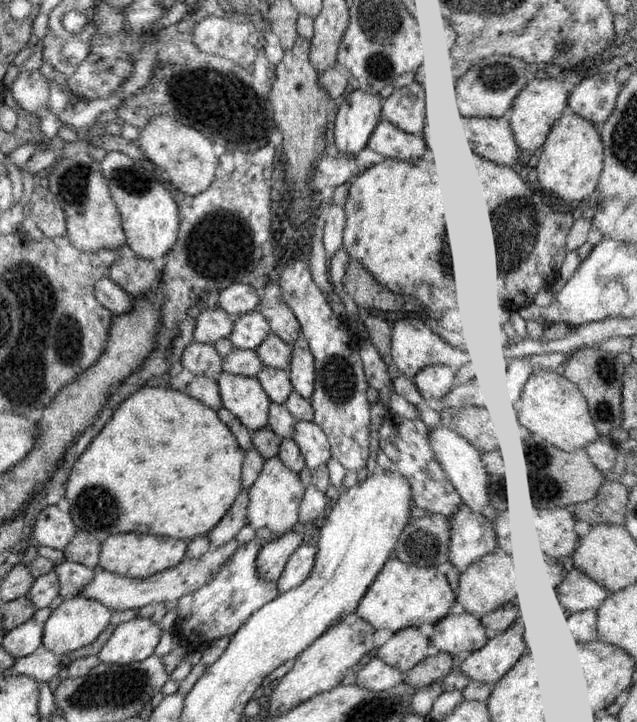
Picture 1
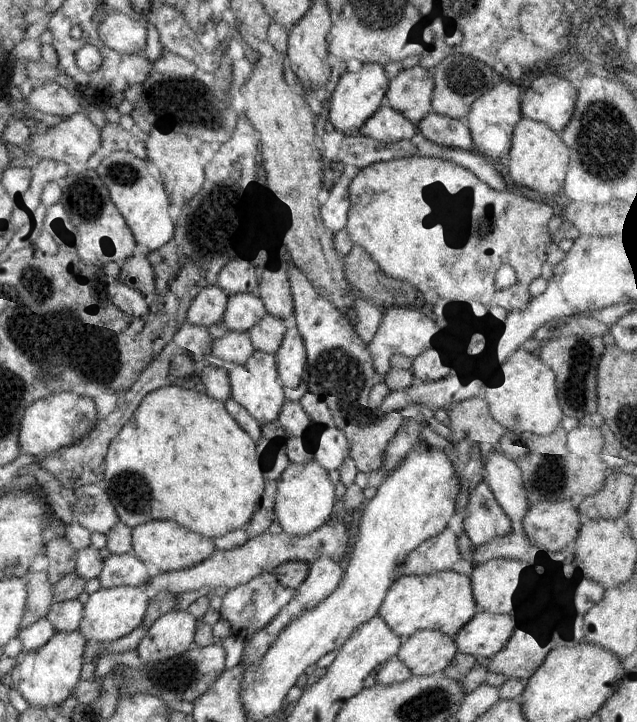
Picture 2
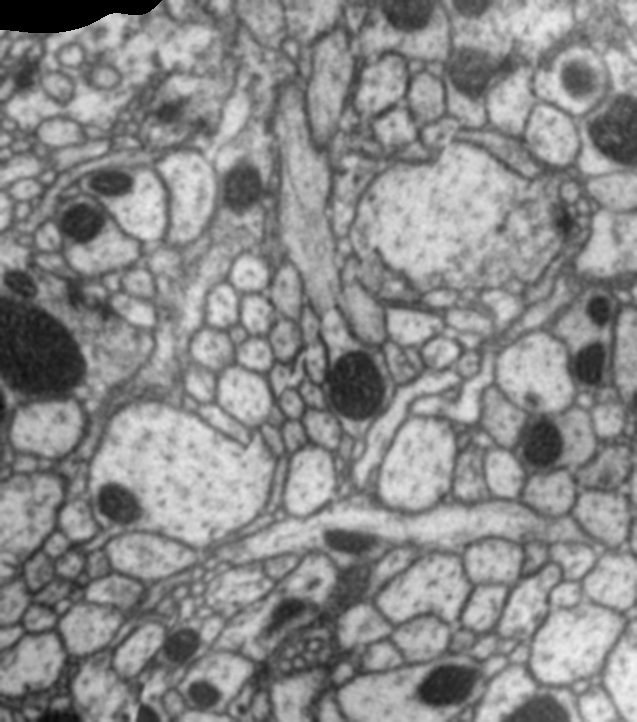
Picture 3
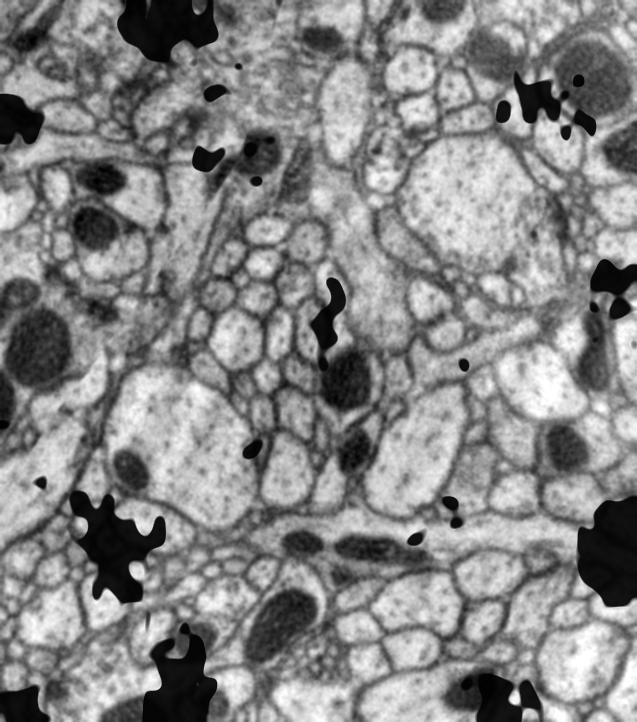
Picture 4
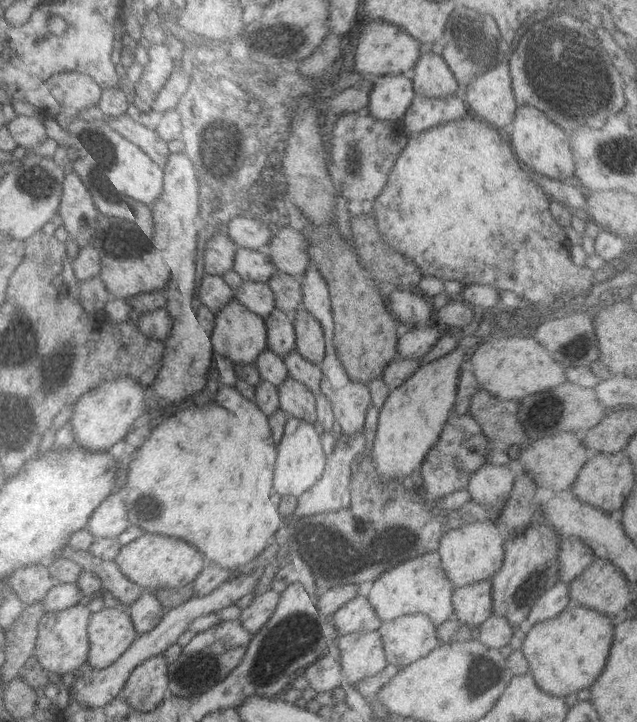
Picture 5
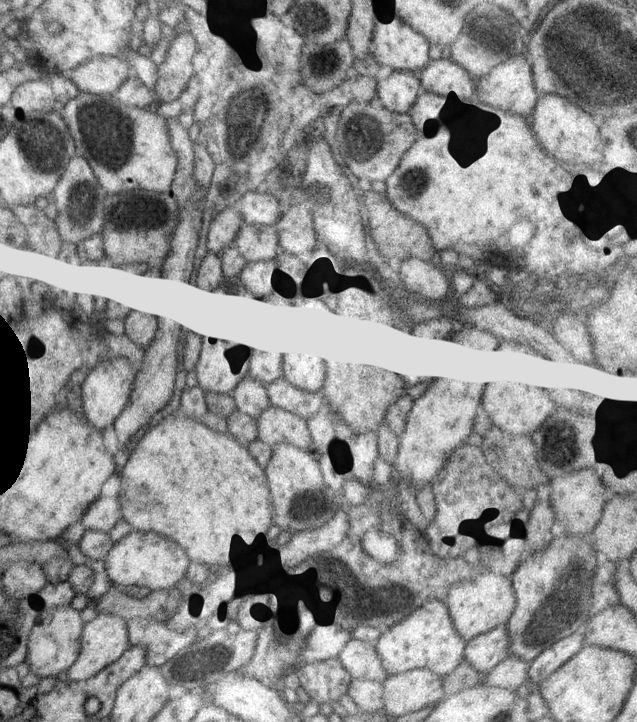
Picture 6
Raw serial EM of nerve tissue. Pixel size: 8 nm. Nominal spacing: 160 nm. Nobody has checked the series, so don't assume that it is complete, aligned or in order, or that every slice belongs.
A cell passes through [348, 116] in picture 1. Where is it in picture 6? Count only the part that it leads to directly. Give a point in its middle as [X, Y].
[397, 45]

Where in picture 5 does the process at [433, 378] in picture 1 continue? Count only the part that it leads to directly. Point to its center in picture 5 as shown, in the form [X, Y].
[418, 342]

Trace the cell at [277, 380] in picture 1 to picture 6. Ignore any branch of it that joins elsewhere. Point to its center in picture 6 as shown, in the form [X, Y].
[266, 359]

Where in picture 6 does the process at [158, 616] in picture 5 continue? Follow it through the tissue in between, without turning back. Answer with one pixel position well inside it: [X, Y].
[162, 644]

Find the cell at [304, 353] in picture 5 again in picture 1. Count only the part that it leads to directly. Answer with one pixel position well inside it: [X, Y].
[302, 372]

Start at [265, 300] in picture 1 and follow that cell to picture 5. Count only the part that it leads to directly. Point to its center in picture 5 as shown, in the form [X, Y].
[289, 252]

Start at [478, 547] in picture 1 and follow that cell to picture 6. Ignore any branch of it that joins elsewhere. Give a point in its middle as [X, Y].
[468, 496]

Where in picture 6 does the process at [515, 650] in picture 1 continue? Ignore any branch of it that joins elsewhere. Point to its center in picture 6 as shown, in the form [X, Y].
[554, 587]

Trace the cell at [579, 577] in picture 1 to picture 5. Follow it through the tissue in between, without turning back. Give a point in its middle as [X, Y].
[574, 557]

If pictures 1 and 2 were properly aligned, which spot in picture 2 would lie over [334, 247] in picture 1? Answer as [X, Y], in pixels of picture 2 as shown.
[337, 240]

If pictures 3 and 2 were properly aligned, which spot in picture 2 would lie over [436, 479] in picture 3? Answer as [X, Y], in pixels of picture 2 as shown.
[442, 500]

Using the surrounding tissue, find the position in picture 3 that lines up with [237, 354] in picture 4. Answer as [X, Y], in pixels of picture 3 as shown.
[243, 398]

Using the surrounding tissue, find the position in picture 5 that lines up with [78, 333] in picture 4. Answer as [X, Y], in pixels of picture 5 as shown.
[102, 352]

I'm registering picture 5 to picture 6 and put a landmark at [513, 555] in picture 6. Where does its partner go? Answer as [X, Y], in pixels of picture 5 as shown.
[503, 505]

